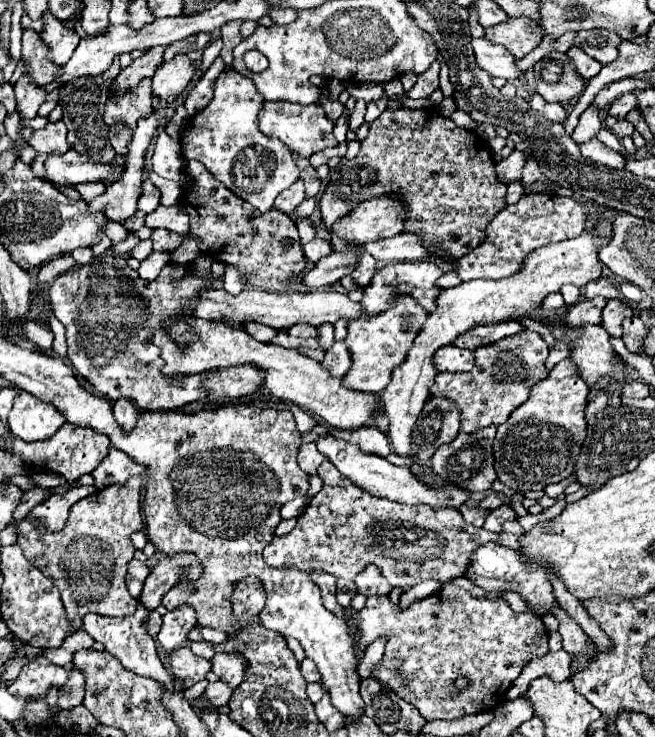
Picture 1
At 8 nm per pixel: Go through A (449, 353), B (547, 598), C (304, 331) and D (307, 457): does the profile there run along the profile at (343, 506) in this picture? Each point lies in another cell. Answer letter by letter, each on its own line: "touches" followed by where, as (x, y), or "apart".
A: apart
B: touches (477, 549)
C: apart
D: touches (320, 465)

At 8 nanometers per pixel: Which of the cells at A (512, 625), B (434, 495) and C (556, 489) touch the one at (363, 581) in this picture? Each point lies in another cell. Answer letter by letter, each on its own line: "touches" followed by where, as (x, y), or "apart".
A: touches (378, 595)
B: apart
C: apart

